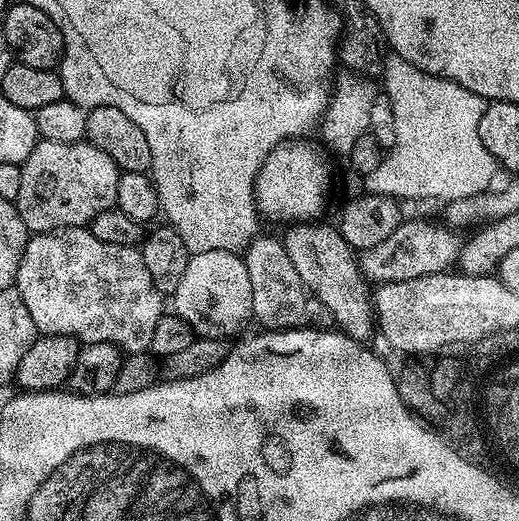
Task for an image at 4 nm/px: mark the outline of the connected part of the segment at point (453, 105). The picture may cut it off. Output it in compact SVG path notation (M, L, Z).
M395 56L390 62L384 69L384 72L386 71L384 89L393 106L396 139L391 151L384 155L384 163L364 179L364 189L370 194L389 195L397 200L443 198L442 201L445 202L464 199L465 196L477 195L483 190L490 189L494 185L493 180L497 172L499 173L499 165L481 142L480 124L484 116L486 99L447 78L425 73L406 62L404 58Z

